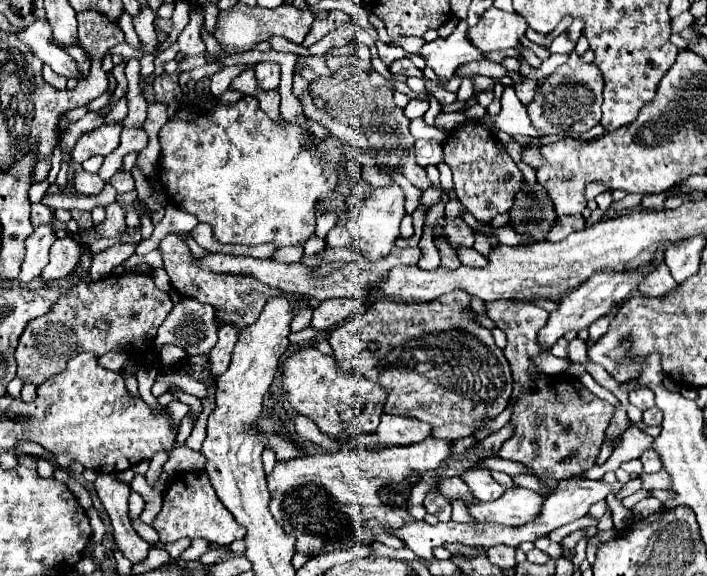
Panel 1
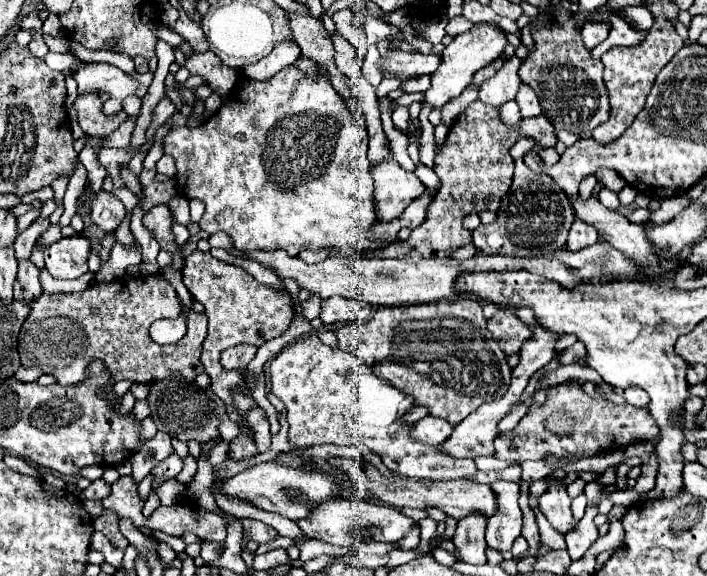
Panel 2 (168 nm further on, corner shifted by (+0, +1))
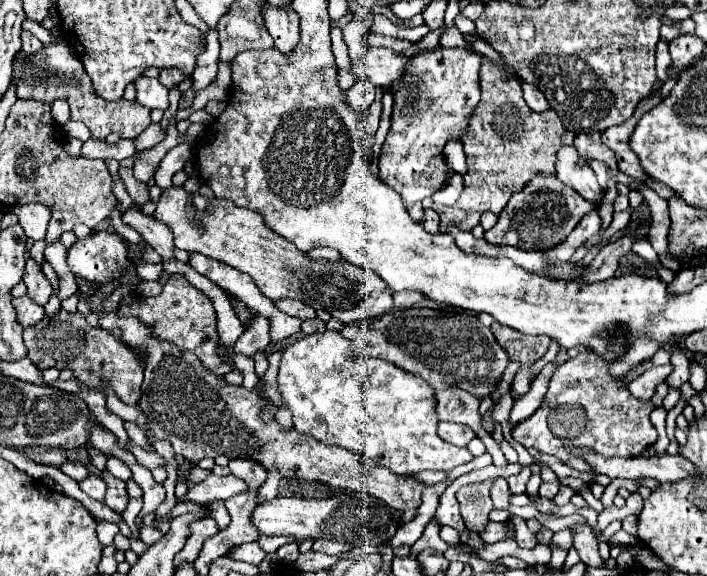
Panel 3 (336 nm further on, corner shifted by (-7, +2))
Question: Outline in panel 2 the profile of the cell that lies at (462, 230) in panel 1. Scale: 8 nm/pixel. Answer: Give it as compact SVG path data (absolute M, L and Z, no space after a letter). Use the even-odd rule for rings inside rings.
M519 158L515 162L513 186L507 196L501 198L497 220L489 226L473 230L473 244L483 254L507 254L507 256L545 256L551 250L561 250L567 242L567 232L575 220L575 210L563 190L547 176L531 172ZM527 188L527 192L525 192ZM545 192L551 192L549 196Z

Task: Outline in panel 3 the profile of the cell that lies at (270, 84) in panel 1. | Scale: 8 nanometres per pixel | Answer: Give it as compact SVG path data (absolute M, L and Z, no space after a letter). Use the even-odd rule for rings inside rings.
M266 3L266 29L274 39L274 47L288 55L300 41L300 17L292 9L276 9Z

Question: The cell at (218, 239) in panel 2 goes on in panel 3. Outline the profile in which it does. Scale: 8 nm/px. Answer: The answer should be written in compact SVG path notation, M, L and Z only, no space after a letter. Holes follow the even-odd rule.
M170 187L162 191L160 201L156 203L154 219L160 223L168 225L174 243L178 249L184 251L198 251L204 253L206 257L212 257L216 261L222 261L242 273L248 273L258 289L266 293L268 299L298 299L314 309L326 309L334 311L338 309L338 303L342 301L344 305L354 305L360 303L366 295L370 295L370 289L386 289L386 283L372 271L362 271L360 267L354 267L346 261L324 261L324 259L310 259L308 255L302 255L290 241L282 239L280 235L274 235L262 223L262 217L246 207L236 207L234 203L228 203L226 199L204 199L200 195L194 197L196 211L204 211L206 207L210 209L210 215L204 219L196 219L198 223L204 225L204 231L198 233L192 227L192 221L186 215L186 199L188 193L182 187Z

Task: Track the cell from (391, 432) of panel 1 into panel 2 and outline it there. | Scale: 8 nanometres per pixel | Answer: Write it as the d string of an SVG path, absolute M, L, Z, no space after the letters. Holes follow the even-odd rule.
M427 416L413 426L413 436L423 444L443 444L451 436L453 428L455 426L447 424L447 420Z

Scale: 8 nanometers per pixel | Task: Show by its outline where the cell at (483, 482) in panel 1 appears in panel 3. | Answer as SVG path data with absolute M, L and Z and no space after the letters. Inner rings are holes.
M338 331L314 333L288 345L282 353L278 371L278 389L292 411L294 429L300 435L314 437L324 445L336 445L358 453L366 463L386 465L394 473L420 473L424 469L450 471L458 465L472 461L472 453L466 447L456 447L442 441L436 433L436 397L434 389L384 359L364 357L350 349L350 341Z

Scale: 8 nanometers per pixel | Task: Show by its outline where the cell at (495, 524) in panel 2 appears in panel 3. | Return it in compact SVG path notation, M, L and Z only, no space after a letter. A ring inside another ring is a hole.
M502 477L496 479L494 485L492 485L490 495L492 495L492 501L494 501L494 509L508 509L508 507L510 507L510 497L512 497L512 493L510 493L510 489L508 489L506 479L502 479Z

